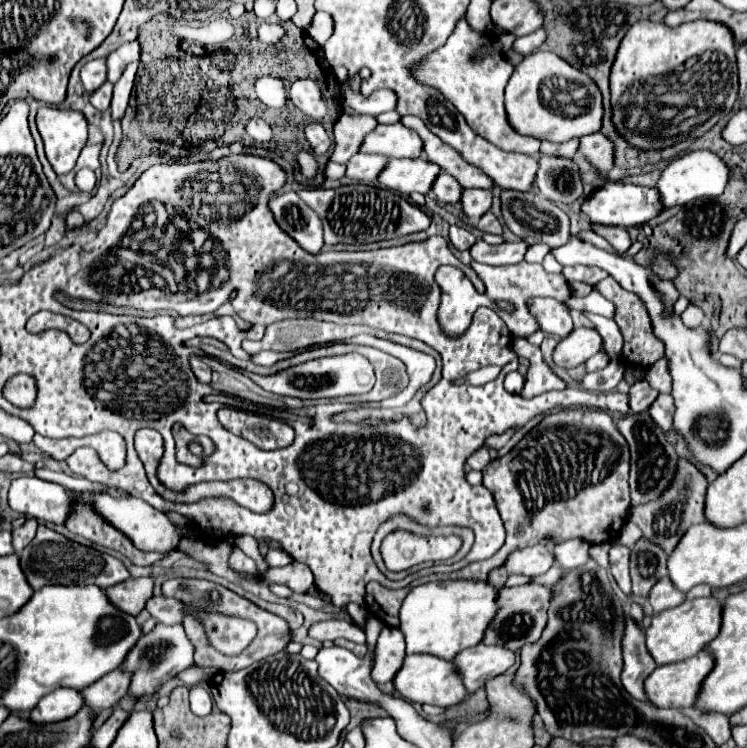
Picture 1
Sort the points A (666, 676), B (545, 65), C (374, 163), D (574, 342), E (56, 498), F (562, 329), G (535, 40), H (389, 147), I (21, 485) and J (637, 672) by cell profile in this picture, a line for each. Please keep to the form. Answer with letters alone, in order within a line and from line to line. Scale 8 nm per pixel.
A
B
C
D
E I
F
G
H
J

